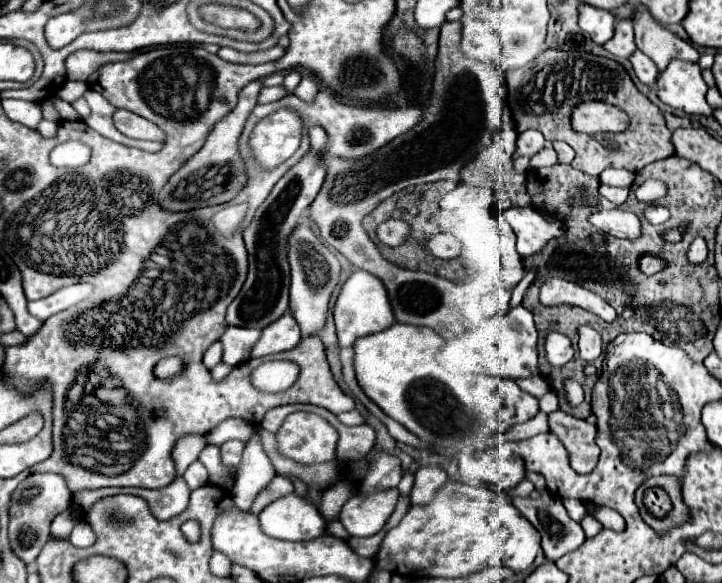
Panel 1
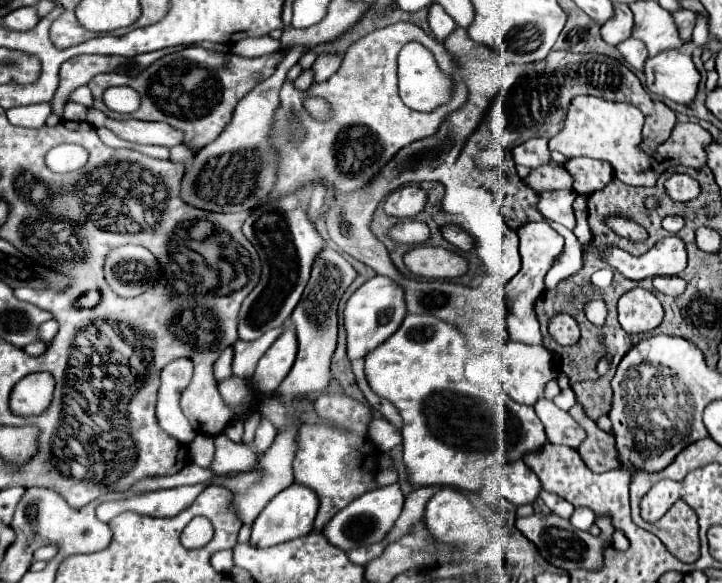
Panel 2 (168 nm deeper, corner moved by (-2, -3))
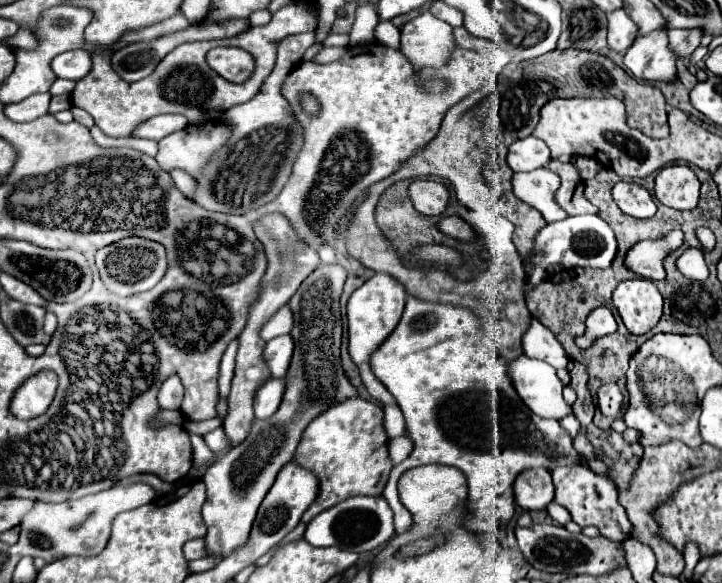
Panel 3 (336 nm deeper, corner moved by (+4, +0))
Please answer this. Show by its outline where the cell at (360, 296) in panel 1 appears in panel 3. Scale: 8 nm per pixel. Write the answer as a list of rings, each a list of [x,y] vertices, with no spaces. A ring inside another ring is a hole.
[[[375,274],[351,294],[347,304],[347,322],[349,322],[349,354],[355,364],[369,362],[371,354],[387,340],[387,336],[395,330],[395,326],[401,320],[405,302],[407,302],[405,288],[389,274]]]

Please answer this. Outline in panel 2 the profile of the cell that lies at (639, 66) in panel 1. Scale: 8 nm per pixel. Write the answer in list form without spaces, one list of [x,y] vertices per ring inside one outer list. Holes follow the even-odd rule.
[[[627,39],[627,41],[623,41],[623,43],[619,43],[619,47],[617,47],[617,51],[625,57],[625,61],[629,61],[635,69],[639,69],[639,71],[643,71],[643,65],[645,65],[645,61],[647,61],[647,49],[643,47],[643,43],[639,43],[639,39]]]

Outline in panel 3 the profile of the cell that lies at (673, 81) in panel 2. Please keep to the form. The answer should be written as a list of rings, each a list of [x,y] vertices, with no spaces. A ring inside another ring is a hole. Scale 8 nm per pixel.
[[[657,30],[645,36],[637,36],[627,48],[623,64],[637,80],[665,80],[671,82],[677,74],[677,58],[667,48],[667,32]]]

